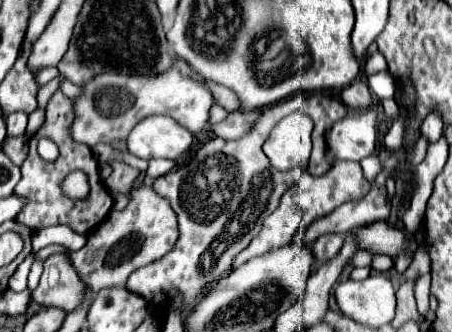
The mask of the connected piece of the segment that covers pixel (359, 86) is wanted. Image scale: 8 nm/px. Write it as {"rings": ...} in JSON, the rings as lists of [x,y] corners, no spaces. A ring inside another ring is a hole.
{"rings":[[[358,77],[348,87],[344,87],[340,91],[340,97],[350,109],[368,109],[372,105],[372,95],[366,85],[366,77]]]}

